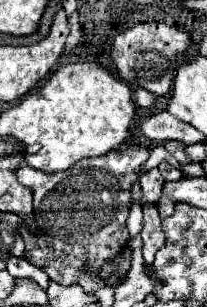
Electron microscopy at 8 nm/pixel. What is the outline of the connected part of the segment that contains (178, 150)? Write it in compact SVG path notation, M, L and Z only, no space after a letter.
M166 140L166 144L164 144L164 148L180 162L180 164L190 164L190 158L186 156L186 144L178 144L178 142L170 142L170 140Z

